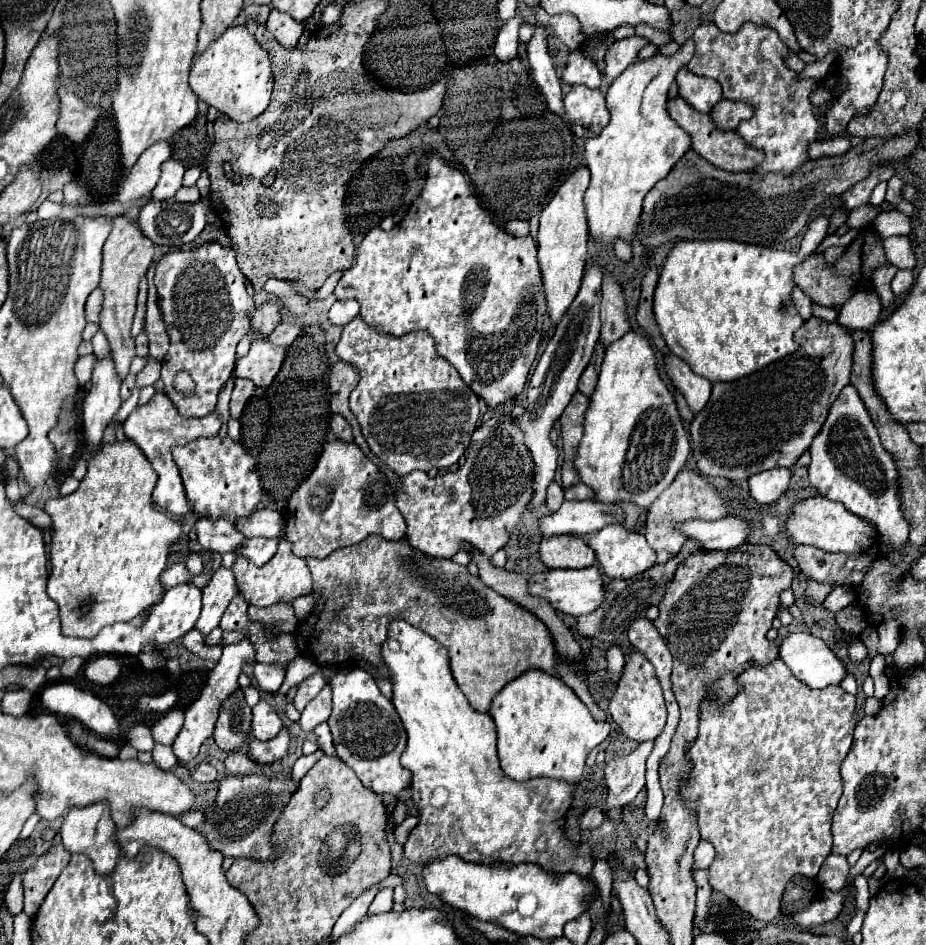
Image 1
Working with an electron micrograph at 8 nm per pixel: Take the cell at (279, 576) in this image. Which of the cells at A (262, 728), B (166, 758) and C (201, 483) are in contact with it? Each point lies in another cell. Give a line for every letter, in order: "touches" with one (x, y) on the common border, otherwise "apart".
A: apart
B: apart
C: apart

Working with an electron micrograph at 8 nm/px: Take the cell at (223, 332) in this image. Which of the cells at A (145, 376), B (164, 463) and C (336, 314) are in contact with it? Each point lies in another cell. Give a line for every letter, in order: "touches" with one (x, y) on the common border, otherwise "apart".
A: touches (161, 369)
B: touches (182, 413)
C: apart

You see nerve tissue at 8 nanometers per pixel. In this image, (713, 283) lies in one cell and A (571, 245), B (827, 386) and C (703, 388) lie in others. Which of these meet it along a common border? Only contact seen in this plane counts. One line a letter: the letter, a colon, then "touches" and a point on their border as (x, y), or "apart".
A: apart
B: touches (755, 371)
C: touches (691, 368)

